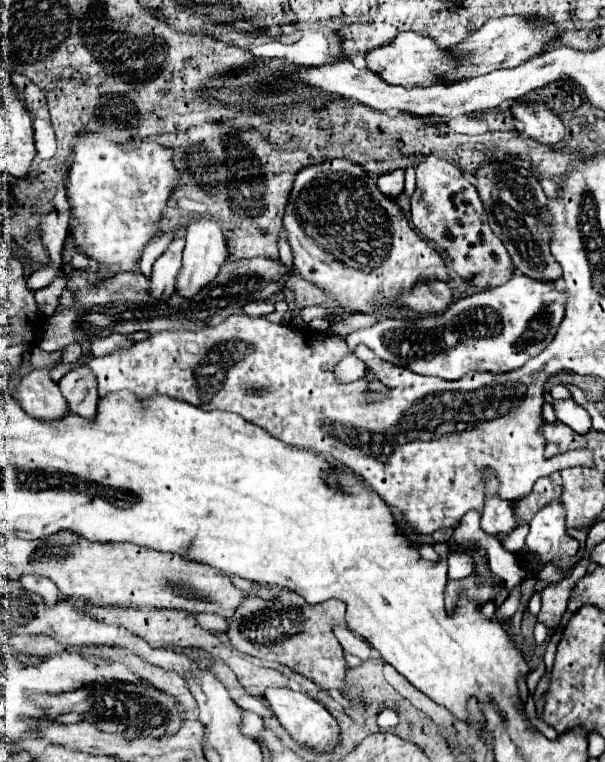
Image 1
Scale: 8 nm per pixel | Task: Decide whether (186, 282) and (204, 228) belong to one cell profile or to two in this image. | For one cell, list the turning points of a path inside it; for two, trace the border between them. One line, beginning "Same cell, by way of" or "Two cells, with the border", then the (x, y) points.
Same cell, by way of (186, 279)

